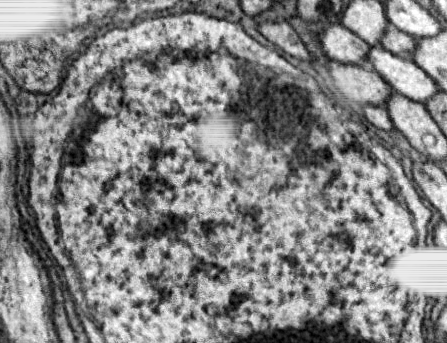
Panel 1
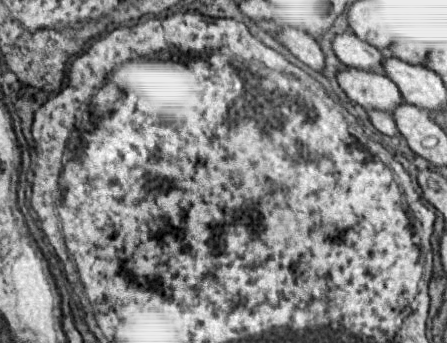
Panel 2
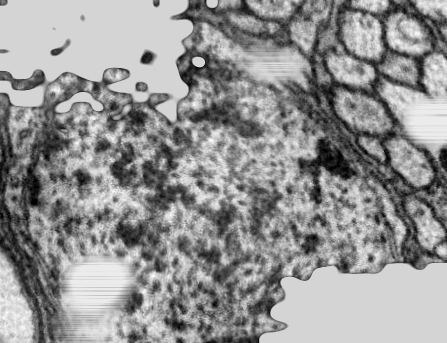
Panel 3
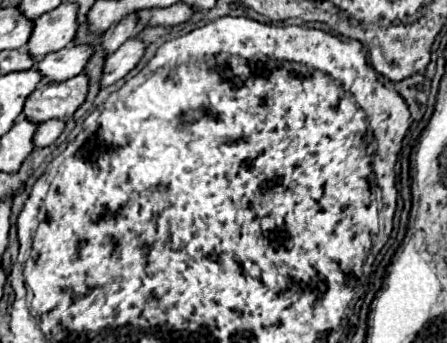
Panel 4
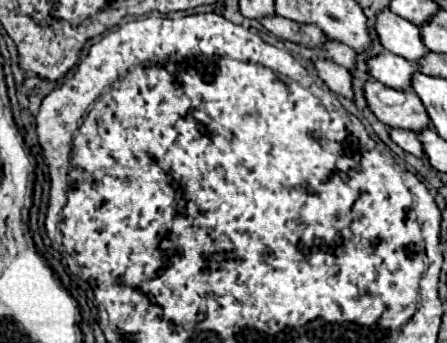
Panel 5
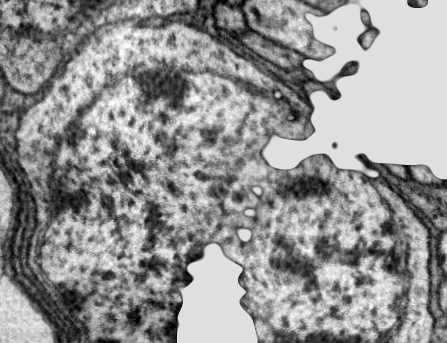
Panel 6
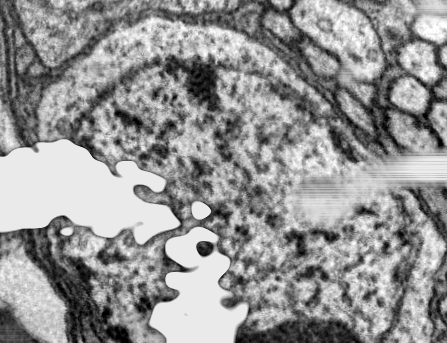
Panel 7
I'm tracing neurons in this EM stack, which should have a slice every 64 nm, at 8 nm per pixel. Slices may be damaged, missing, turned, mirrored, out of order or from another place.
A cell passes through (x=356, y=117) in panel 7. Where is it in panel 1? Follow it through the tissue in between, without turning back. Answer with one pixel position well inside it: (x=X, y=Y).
(x=282, y=34)

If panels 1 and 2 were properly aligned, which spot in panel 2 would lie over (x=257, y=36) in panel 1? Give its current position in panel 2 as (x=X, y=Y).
(x=257, y=36)

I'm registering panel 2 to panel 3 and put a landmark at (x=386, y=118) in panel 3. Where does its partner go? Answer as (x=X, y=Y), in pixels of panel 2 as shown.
(x=402, y=99)

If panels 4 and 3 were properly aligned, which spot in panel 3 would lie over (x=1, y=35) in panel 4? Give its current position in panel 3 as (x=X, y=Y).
(x=420, y=43)

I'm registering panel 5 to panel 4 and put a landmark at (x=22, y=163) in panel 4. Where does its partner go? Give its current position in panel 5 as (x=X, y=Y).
(x=427, y=163)

